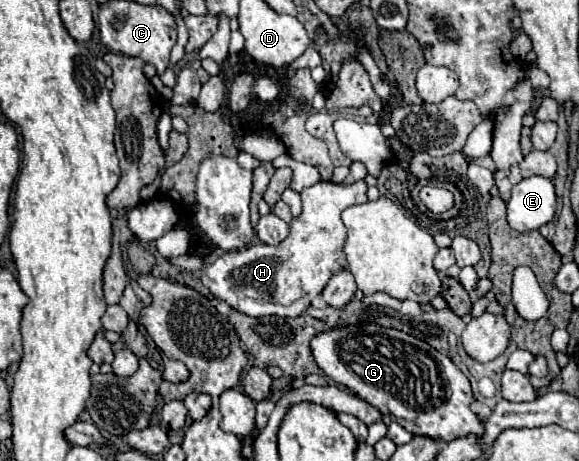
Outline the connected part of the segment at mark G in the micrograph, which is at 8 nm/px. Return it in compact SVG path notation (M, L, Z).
M349 325L319 333L311 349L329 379L345 385L413 435L453 441L465 435L481 437L485 431L481 419L471 411L475 397L469 379L447 355L413 335L379 325Z

